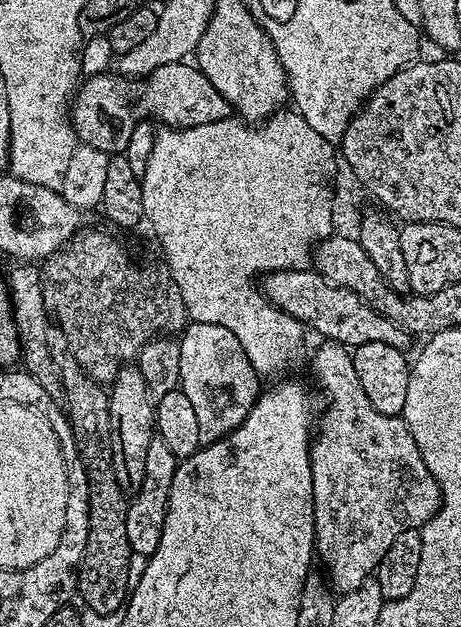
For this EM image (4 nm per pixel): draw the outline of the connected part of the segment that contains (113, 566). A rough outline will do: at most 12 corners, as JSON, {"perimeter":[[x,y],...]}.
{"perimeter":[[52,323],[67,428],[89,483],[83,604],[117,607],[134,554],[108,389]]}

